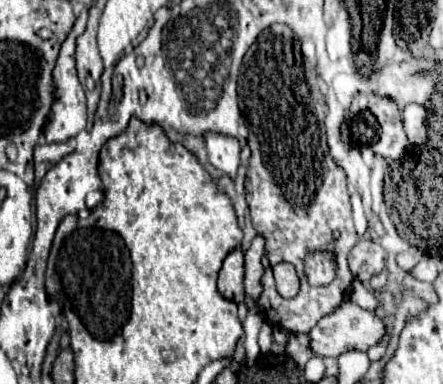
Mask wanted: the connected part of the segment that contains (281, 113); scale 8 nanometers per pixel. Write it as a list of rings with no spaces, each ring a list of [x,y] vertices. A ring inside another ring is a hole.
[[[285,24],[269,26],[247,50],[237,90],[241,108],[247,108],[251,160],[245,178],[245,196],[253,226],[265,238],[269,262],[291,262],[301,280],[301,292],[285,300],[275,290],[273,272],[267,268],[261,276],[263,292],[257,304],[261,306],[263,318],[273,326],[289,332],[309,332],[347,298],[347,288],[353,280],[347,268],[347,254],[359,236],[353,226],[345,172],[331,158],[327,146],[325,96],[315,82],[313,70],[307,78],[303,56],[297,60],[295,54],[297,42],[293,30]],[[335,230],[339,230],[339,238],[333,238]],[[311,252],[331,252],[335,256],[335,280],[331,284],[311,286],[307,282],[303,266]]]

